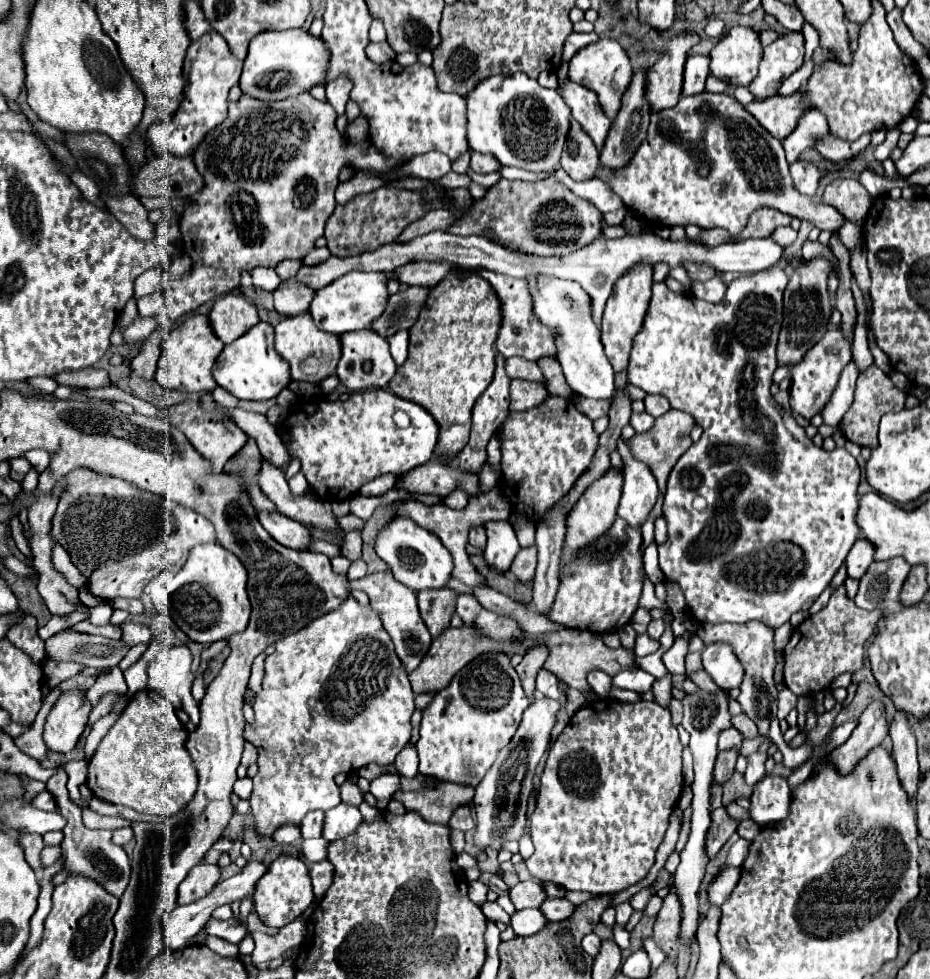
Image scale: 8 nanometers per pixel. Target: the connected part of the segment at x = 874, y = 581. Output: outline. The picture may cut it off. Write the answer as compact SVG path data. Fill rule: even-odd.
M903 558L873 562L859 580L855 604L863 610L881 610L883 616L901 608L899 592L911 566Z

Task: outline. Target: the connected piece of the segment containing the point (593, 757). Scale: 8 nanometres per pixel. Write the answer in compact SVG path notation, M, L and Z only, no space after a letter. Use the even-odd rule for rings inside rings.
M601 698L577 710L551 744L541 774L537 808L531 816L535 854L525 862L529 872L541 882L551 880L565 890L585 890L595 896L621 892L641 882L655 862L655 852L669 826L669 814L683 790L681 750L669 710L655 702L623 704Z

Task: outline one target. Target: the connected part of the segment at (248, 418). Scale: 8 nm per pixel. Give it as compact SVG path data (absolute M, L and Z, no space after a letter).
M221 408L225 412L229 412L229 416L239 424L239 428L257 440L257 446L261 450L261 456L265 460L271 460L271 464L277 464L277 468L285 470L289 464L289 452L279 436L279 430L275 426L271 426L267 422L267 418L263 414L257 412L247 412L247 410L227 410Z

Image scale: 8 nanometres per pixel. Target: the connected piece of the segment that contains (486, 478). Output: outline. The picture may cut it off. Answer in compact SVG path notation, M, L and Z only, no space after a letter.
M485 464L485 466L483 466L483 472L479 474L479 478L483 480L483 492L493 490L493 488L497 486L497 482L499 482L499 476L491 470L491 466L489 466L489 464Z

